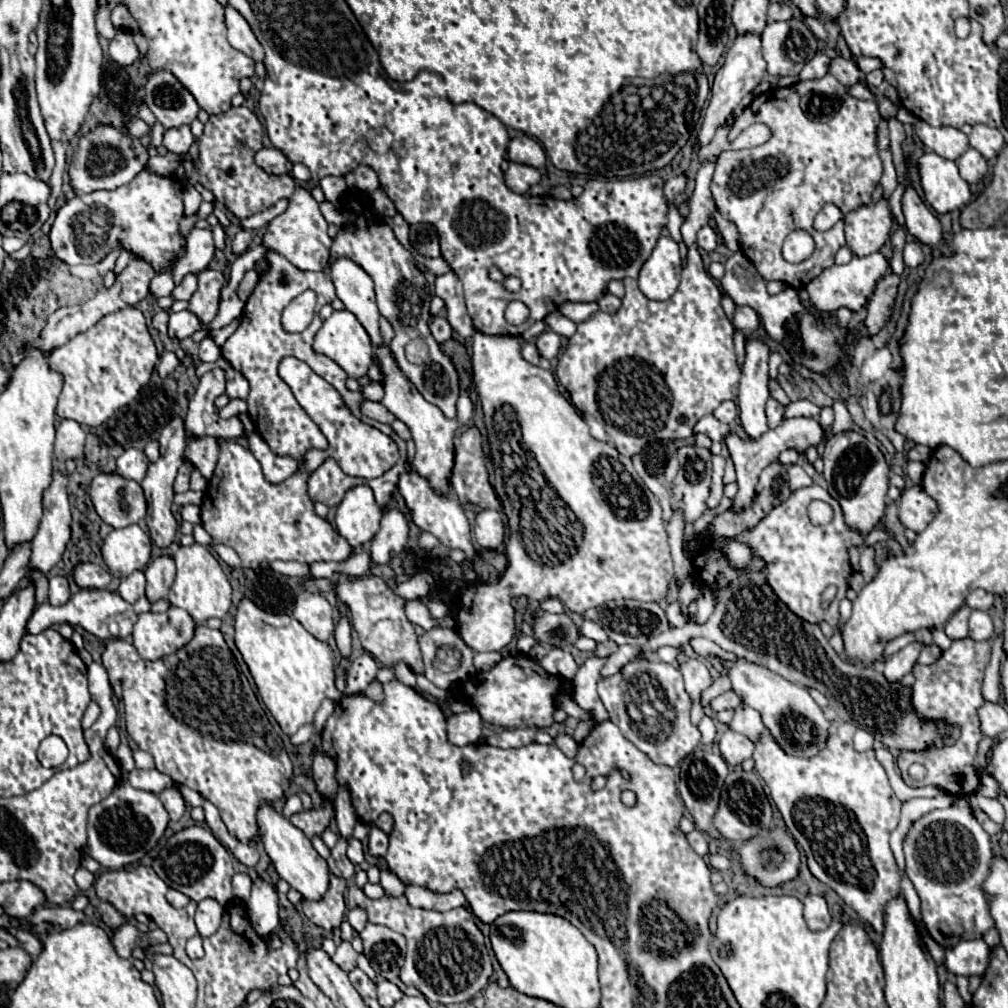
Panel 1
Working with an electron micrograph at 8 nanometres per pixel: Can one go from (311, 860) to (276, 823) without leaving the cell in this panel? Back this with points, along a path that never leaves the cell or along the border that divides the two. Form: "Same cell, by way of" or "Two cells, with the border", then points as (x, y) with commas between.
Same cell, by way of (301, 849)

